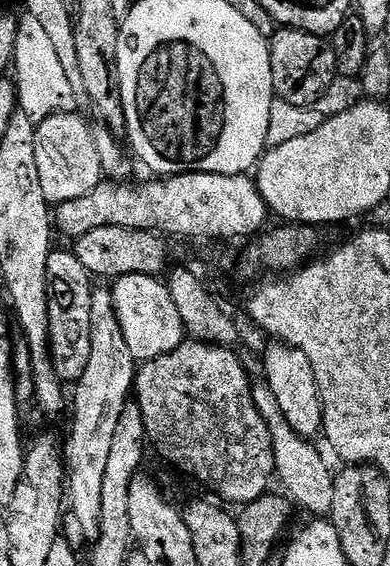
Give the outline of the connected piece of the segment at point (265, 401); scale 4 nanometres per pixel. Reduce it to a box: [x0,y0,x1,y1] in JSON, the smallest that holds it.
[252,379,334,519]

